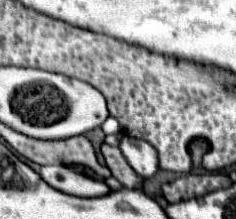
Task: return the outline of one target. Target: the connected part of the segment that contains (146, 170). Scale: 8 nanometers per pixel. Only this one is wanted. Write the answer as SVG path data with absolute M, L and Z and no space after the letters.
M122 136L118 144L128 163L134 163L134 172L142 178L151 178L158 172L158 152L146 140Z

